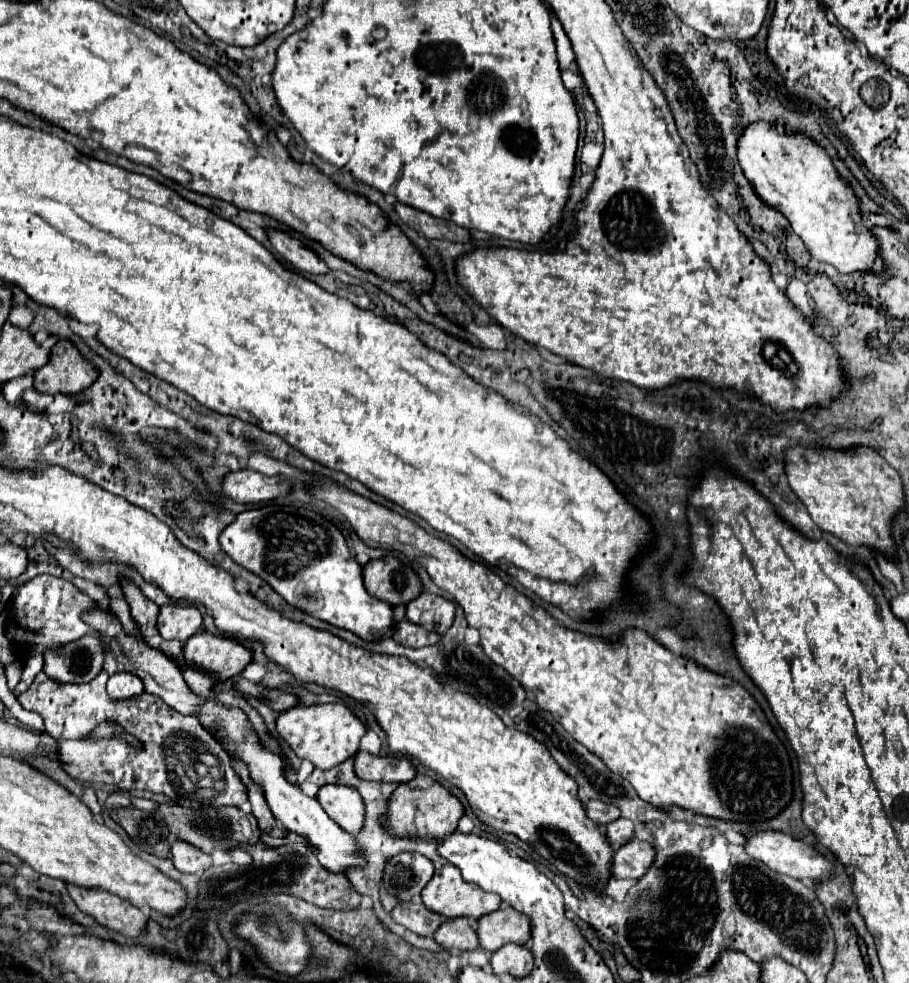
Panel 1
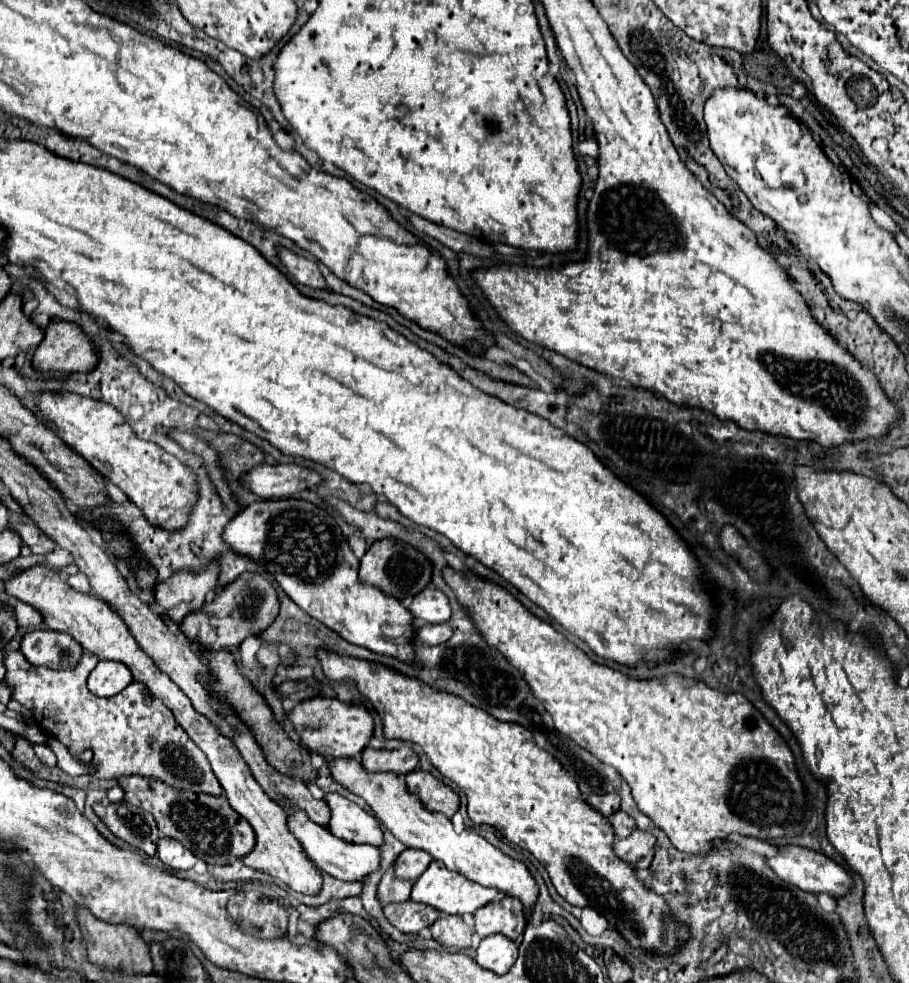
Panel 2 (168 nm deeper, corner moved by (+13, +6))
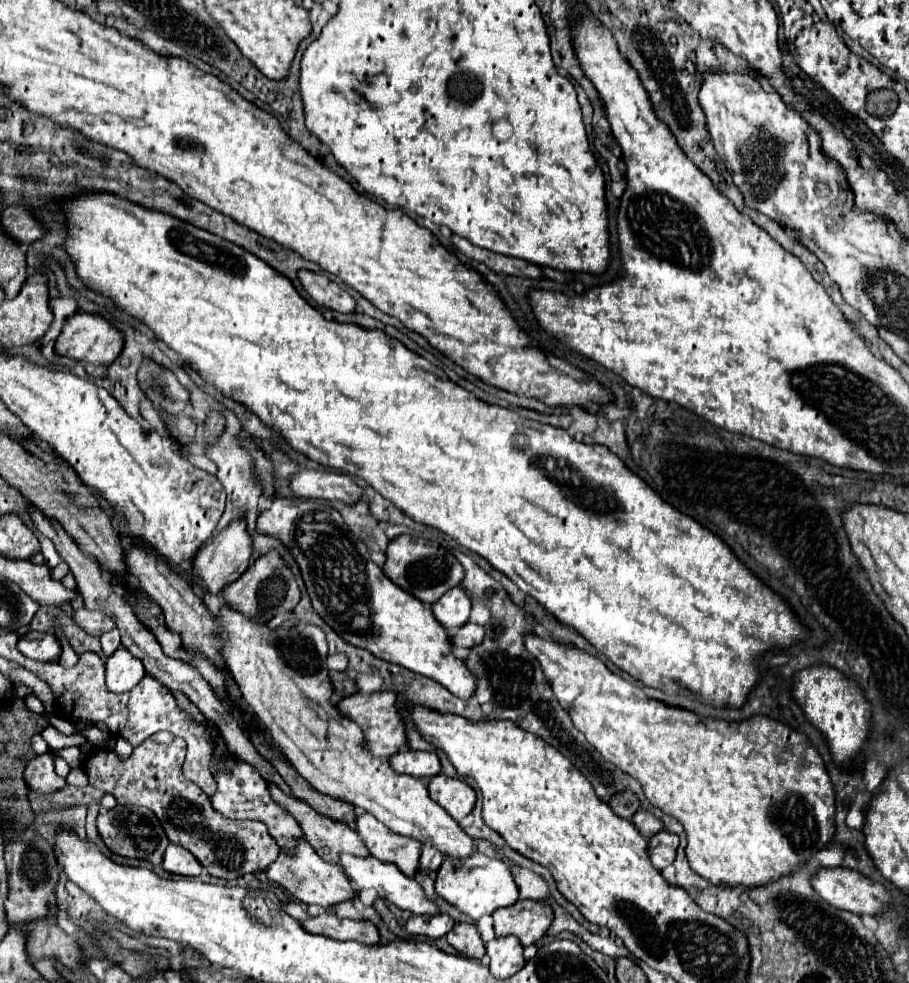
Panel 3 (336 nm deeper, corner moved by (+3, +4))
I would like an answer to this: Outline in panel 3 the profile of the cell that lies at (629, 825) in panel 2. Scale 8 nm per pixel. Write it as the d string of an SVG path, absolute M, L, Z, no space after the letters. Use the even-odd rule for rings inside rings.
M638 809L632 817L632 823L636 825L636 829L640 831L640 835L644 839L650 839L652 835L656 835L660 829L662 829L662 823L650 813L650 811L644 811L644 809Z

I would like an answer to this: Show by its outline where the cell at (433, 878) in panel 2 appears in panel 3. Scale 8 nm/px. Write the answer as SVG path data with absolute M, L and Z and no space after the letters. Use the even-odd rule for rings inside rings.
M476 853L466 861L444 859L434 883L434 891L438 897L448 901L474 921L478 921L482 915L492 915L494 909L508 907L518 899L518 887L510 869L500 859L490 859L482 853Z

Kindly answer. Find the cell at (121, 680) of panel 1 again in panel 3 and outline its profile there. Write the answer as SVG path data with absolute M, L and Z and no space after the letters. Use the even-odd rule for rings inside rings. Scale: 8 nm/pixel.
M118 647L106 659L106 687L112 693L132 691L146 675L144 665L126 647Z

